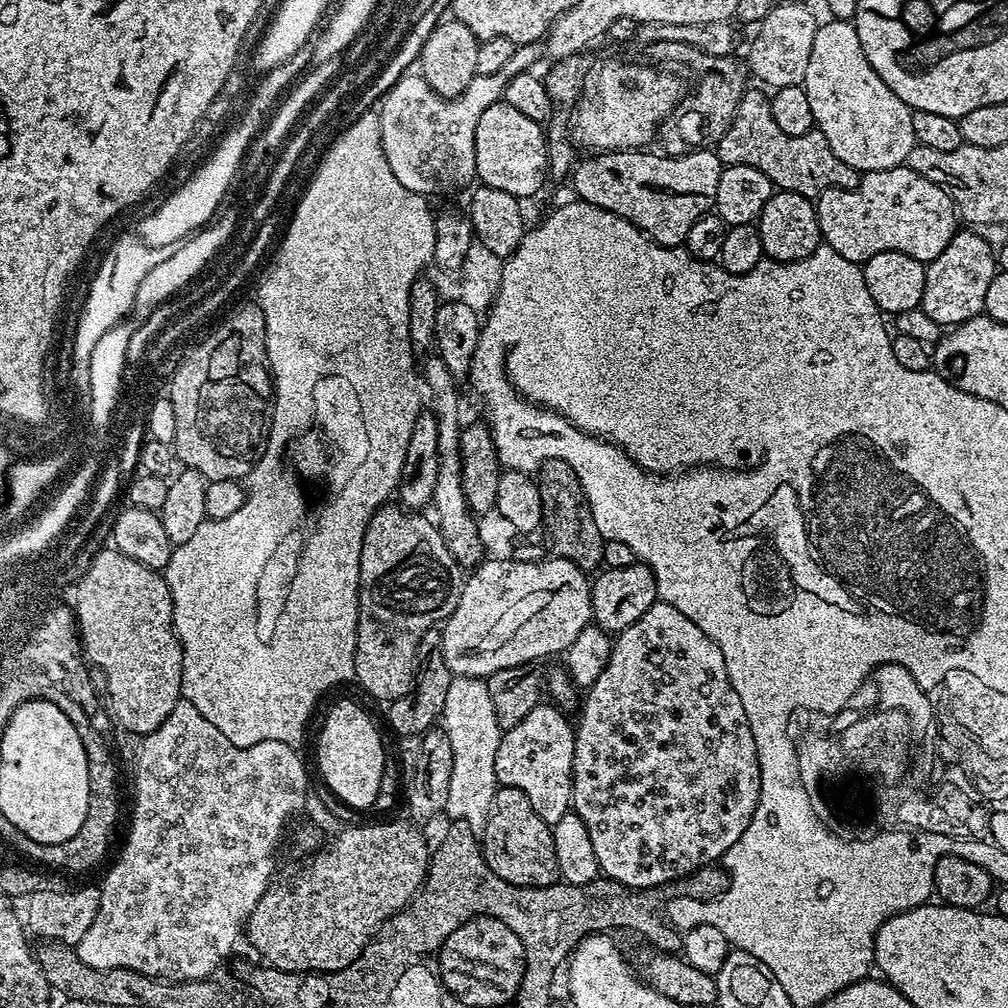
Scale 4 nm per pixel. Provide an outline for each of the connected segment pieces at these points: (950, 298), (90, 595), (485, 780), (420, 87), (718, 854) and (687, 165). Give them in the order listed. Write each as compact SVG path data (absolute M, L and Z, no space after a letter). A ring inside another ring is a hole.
M960 230L950 240L950 246L938 254L938 258L927 261L924 273L924 312L934 318L942 326L964 324L970 318L984 312L986 290L990 290L990 282L998 271L998 256L988 245L984 236L979 236L976 230Z
M105 546L103 550L97 553L97 558L85 570L84 575L76 581L74 591L76 591L74 611L82 652L91 663L93 660L104 671L104 684L108 687L108 702L106 698L106 704L107 707L108 704L112 707L108 708L114 717L115 723L117 725L120 723L128 732L137 732L137 737L140 738L147 736L148 733L154 730L158 730L158 726L162 726L162 722L166 722L166 718L170 718L170 710L174 710L174 706L182 699L180 687L182 686L183 650L180 648L179 638L176 637L176 632L172 625L171 592L168 589L165 577L155 568L147 568L142 566L142 562L134 562L134 558L126 558L126 554L122 554L117 548Z
M452 676L449 679L442 727L446 735L453 737L450 750L454 754L454 766L450 770L450 794L446 798L444 812L450 814L452 820L464 820L472 832L483 833L498 787L494 758L498 754L502 732L498 718L492 716L487 679L479 676ZM459 736L473 736L473 740L467 744L464 740L456 739Z
M539 43L521 44L514 50L514 58L498 70L498 74L476 75L463 91L454 97L446 97L433 90L418 74L402 76L380 102L379 114L381 118L381 142L385 158L394 172L396 180L407 190L423 194L432 198L434 194L444 192L455 193L469 187L475 181L477 168L477 154L474 151L474 138L476 137L478 119L486 111L486 106L498 104L503 101L504 91L514 78L514 74L535 69L536 59L539 58L542 48Z
M657 602L638 618L626 630L615 637L610 662L606 662L606 670L598 674L598 682L587 689L585 698L579 705L580 721L576 720L576 741L574 742L574 762L572 763L572 808L586 822L586 831L590 834L590 842L594 845L594 854L600 863L600 871L609 880L617 880L627 888L641 889L669 883L680 877L698 871L707 864L715 864L742 838L742 830L750 826L754 810L760 797L760 759L754 742L754 734L750 730L750 722L746 722L746 710L742 710L742 698L738 698L738 690L730 682L726 674L726 662L722 658L722 650L682 610L674 610L674 606Z
M652 150L588 154L570 173L576 191L573 193L588 204L626 218L658 244L683 245L690 226L709 211L710 198L718 194L722 165L712 150L689 150L681 156L659 155L655 156Z

